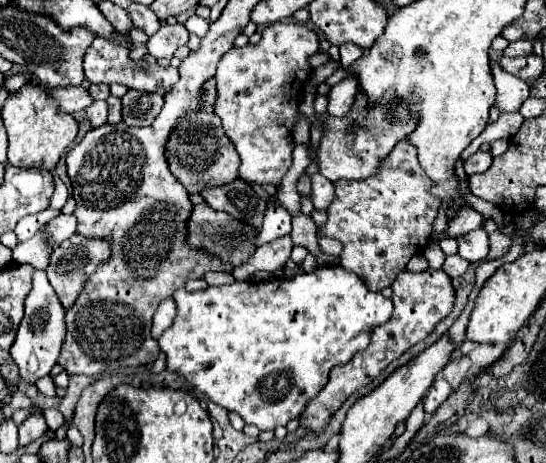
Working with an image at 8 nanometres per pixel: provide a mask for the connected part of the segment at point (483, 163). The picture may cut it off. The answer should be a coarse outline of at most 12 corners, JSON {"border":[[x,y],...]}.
{"border":[[478,150],[464,162],[468,176],[492,166],[492,154]]}

